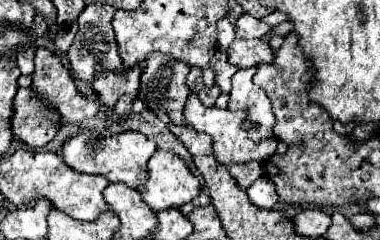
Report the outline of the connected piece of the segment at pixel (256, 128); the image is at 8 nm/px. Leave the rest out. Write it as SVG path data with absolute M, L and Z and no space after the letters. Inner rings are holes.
M257 68L237 70L233 76L233 88L229 94L231 110L249 110L249 120L245 122L247 134L253 142L261 142L273 136L275 114L267 94L253 84Z

